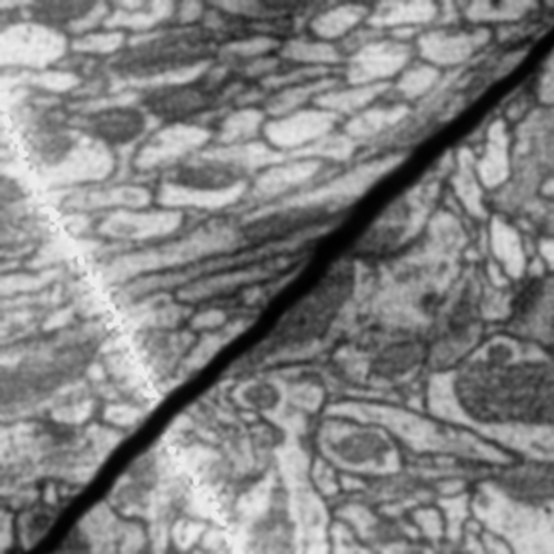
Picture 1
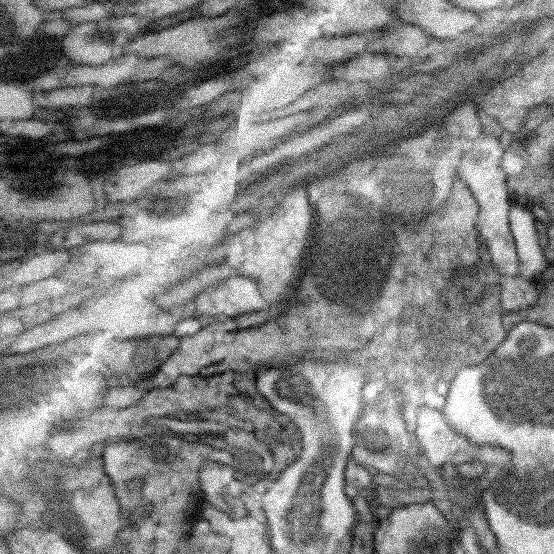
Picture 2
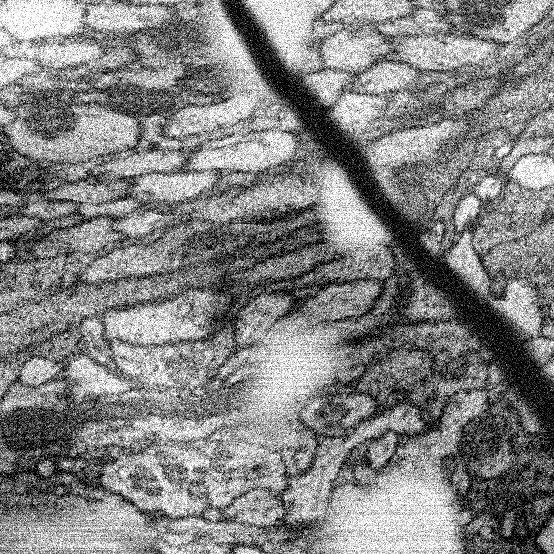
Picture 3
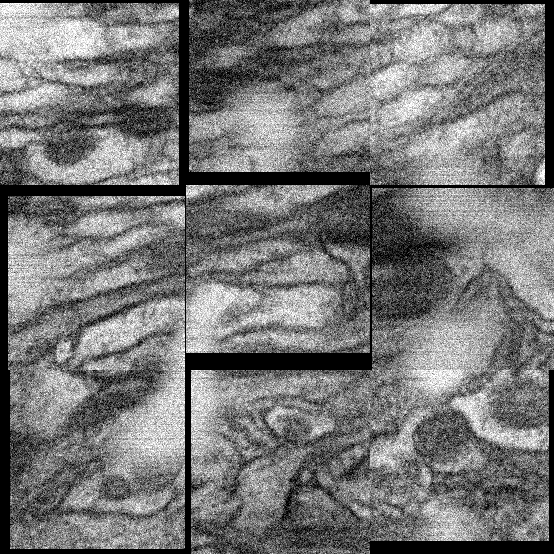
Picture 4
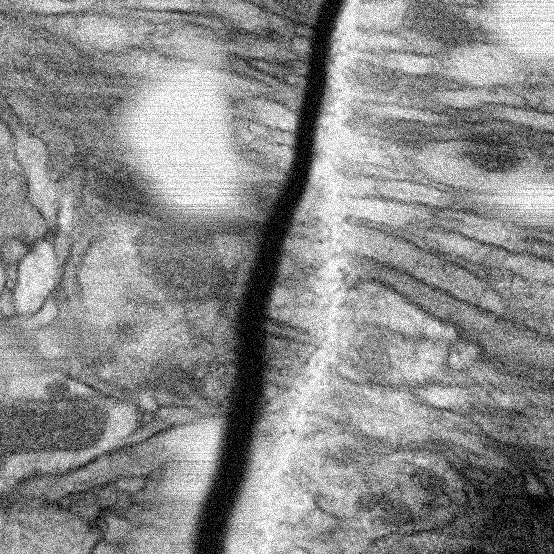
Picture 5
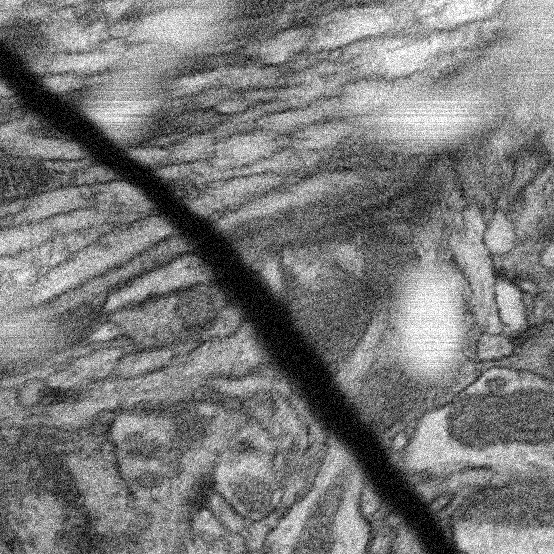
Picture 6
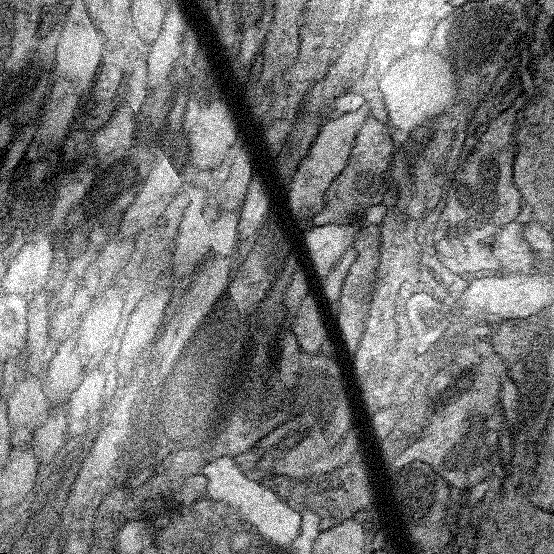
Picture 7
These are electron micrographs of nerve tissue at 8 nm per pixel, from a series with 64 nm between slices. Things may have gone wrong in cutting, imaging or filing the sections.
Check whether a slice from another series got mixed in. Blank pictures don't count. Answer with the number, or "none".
none

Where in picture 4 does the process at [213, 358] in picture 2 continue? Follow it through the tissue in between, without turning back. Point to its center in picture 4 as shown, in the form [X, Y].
[309, 306]

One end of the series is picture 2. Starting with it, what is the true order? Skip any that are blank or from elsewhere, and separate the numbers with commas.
2, 6, 1, 5, 3, 4, 7

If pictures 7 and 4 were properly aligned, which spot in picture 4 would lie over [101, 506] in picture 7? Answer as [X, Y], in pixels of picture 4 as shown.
[522, 133]

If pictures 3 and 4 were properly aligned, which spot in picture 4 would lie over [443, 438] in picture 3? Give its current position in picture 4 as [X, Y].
[400, 438]

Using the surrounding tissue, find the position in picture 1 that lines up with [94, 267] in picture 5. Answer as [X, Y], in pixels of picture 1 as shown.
[449, 235]

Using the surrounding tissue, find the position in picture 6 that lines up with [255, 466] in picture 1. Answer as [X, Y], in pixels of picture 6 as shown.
[299, 491]

